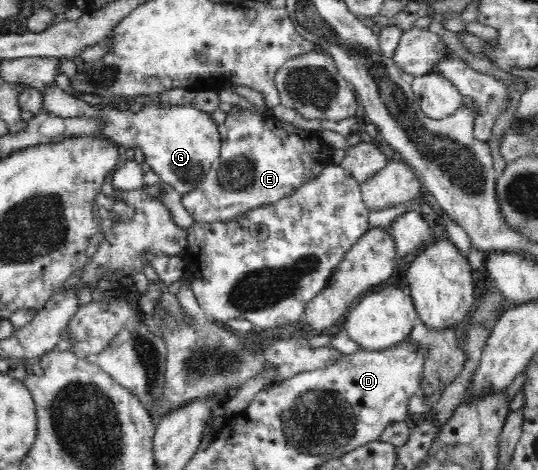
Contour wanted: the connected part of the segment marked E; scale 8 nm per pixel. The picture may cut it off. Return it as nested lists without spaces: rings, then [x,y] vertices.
[[[234,110],[226,118],[224,126],[218,125],[218,129],[221,136],[219,157],[211,164],[206,178],[194,190],[180,198],[194,222],[229,221],[258,206],[280,201],[289,197],[299,186],[317,177],[326,166],[332,165],[332,149],[318,140],[317,131],[300,130],[292,124],[282,124],[276,118]]]

